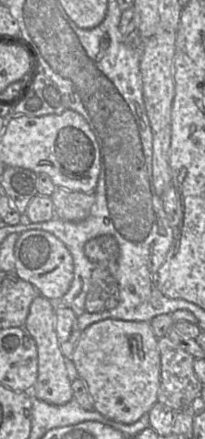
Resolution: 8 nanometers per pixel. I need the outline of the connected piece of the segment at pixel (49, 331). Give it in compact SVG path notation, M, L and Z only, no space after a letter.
M37 296L29 310L25 330L34 338L38 351L38 377L32 388L25 393L52 405L64 405L74 399L72 382L70 381L56 333L55 309L45 297Z

